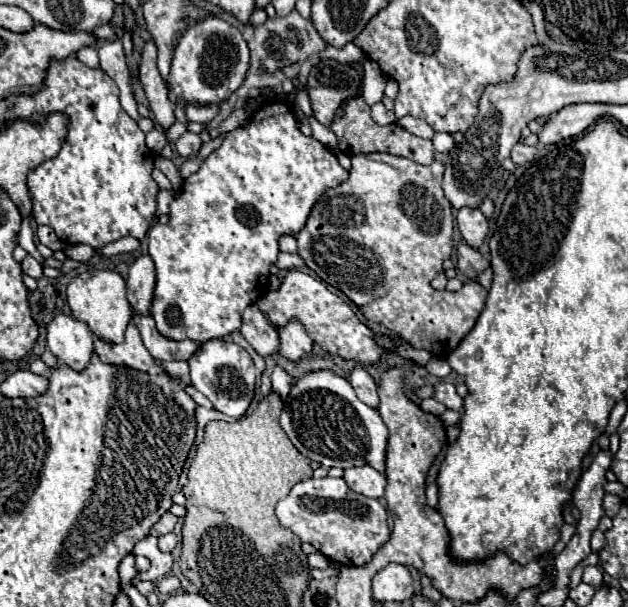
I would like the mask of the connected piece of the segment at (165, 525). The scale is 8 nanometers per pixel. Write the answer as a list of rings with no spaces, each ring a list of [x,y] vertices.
[[[166,513],[166,515],[164,515],[164,517],[150,529],[150,535],[154,535],[154,537],[162,537],[162,535],[174,531],[176,523],[178,523],[178,517],[174,517],[172,513]]]

